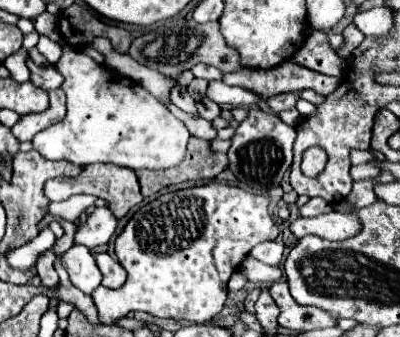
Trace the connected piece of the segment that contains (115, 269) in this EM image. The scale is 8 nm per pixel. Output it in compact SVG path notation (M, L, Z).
M97 253L95 261L103 273L103 281L101 281L103 287L109 287L109 289L123 287L123 283L127 281L127 271L119 265L119 261L109 257L107 253Z

